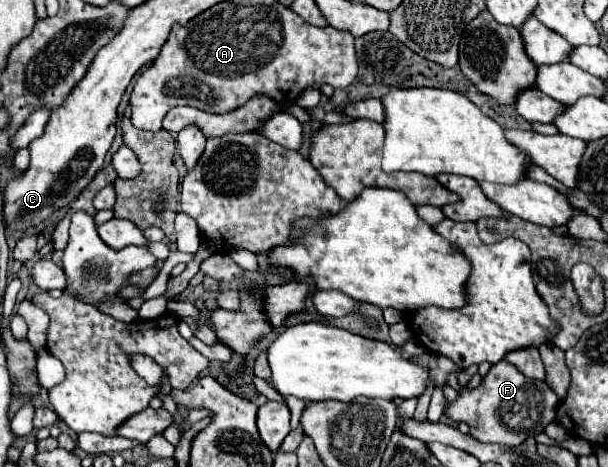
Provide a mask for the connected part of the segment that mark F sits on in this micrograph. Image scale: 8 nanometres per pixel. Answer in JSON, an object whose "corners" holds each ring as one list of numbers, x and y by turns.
{"corners":[[507,362,493,364,481,384,471,390,459,392,453,402,447,402,445,416,453,422,469,424,469,434,479,442,493,442,505,446,519,446,529,436,537,436,549,422,555,420,559,398,547,382,525,378,517,368]]}

